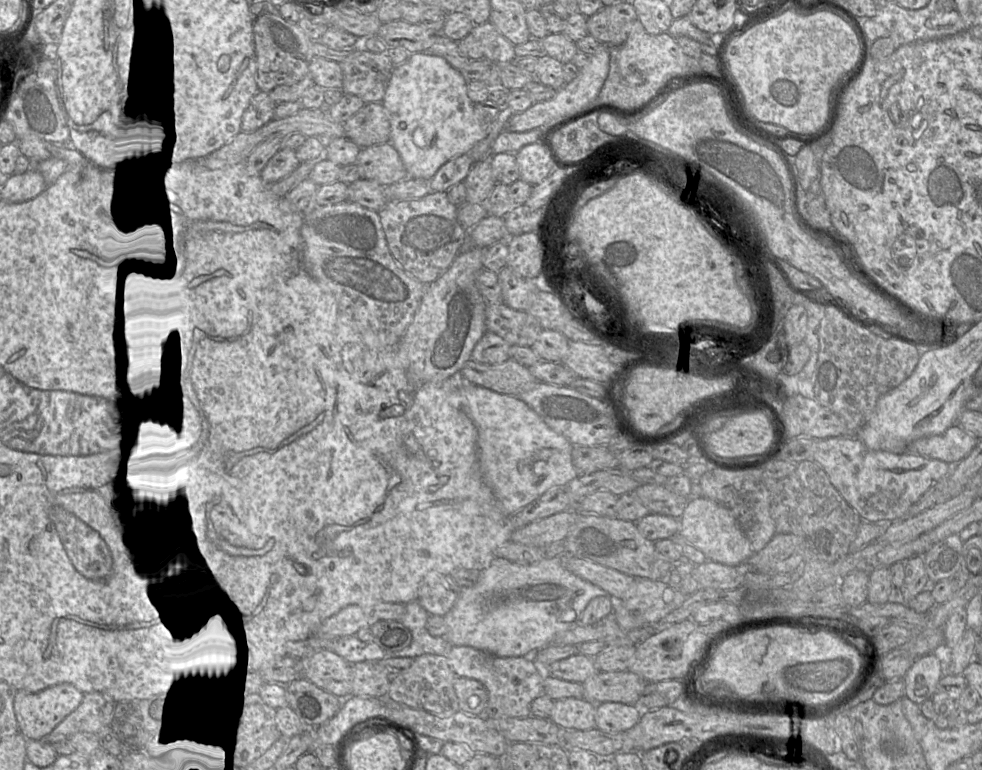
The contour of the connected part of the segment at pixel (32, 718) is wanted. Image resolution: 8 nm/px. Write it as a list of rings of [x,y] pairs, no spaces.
[[[58,684],[39,692],[18,690],[13,705],[19,733],[28,740],[44,741],[53,729],[81,704],[84,695],[72,684]]]

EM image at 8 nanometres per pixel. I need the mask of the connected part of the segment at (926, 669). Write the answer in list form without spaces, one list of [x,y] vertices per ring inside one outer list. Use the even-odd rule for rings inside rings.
[[[933,653],[918,657],[905,674],[905,696],[916,704],[931,699],[942,678],[941,661]]]

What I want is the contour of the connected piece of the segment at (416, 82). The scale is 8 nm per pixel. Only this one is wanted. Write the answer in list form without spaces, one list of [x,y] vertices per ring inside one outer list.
[[[426,52],[411,53],[404,63],[395,66],[382,100],[382,104],[386,109],[390,120],[390,143],[398,151],[406,168],[408,177],[431,180],[442,165],[457,156],[469,154],[472,148],[486,137],[486,125],[480,123],[480,120],[474,112],[474,103],[467,95],[467,82],[468,81],[462,73],[451,66],[443,57]]]

